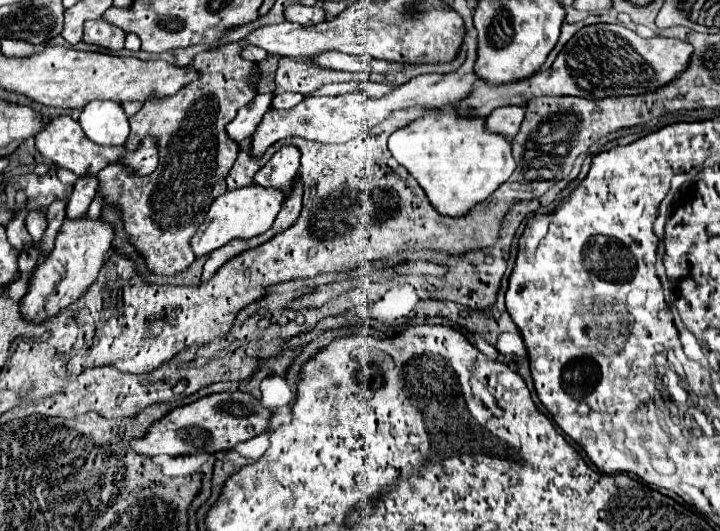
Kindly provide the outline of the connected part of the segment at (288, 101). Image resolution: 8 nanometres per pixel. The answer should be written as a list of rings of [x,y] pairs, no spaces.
[[[276,92],[274,96],[274,102],[272,102],[272,108],[292,108],[296,106],[304,96],[302,94],[296,94],[296,92]]]

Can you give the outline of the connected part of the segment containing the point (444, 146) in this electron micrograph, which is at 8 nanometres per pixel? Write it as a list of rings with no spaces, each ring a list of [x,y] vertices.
[[[428,108],[420,118],[410,122],[408,126],[396,130],[388,138],[388,148],[392,156],[418,180],[424,188],[430,204],[444,216],[462,216],[474,204],[486,200],[502,182],[510,178],[516,168],[512,158],[512,144],[506,136],[494,134],[486,130],[486,118],[462,118],[458,110],[450,108]]]

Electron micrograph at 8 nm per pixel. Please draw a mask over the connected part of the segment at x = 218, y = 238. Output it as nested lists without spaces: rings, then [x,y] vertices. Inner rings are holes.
[[[256,184],[236,188],[236,190],[226,190],[212,202],[206,214],[206,220],[202,224],[202,232],[194,234],[192,238],[194,254],[204,256],[234,238],[252,238],[252,236],[266,232],[272,226],[274,218],[278,216],[282,202],[284,198],[282,194],[278,194],[278,190],[266,190],[264,186],[256,186]]]

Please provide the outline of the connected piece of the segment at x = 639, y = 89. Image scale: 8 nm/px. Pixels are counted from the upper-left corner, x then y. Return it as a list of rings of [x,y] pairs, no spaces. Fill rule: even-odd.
[[[590,24],[580,28],[560,50],[554,64],[546,72],[536,72],[530,78],[494,86],[490,82],[476,82],[468,98],[456,104],[460,112],[474,110],[478,116],[488,116],[494,108],[506,104],[526,104],[534,96],[582,96],[606,98],[644,94],[674,80],[690,62],[692,46],[674,38],[642,38],[622,24]]]

